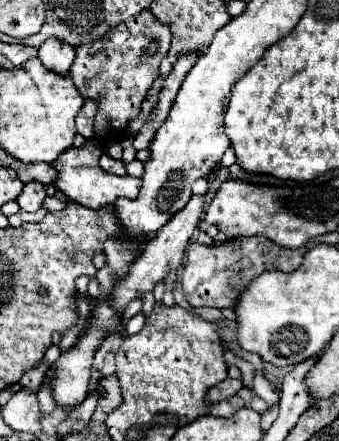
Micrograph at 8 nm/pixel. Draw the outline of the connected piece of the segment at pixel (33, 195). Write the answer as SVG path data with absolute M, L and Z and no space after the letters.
M27 182L21 194L17 196L17 202L25 212L37 212L43 206L43 200L45 200L45 186L41 182Z

